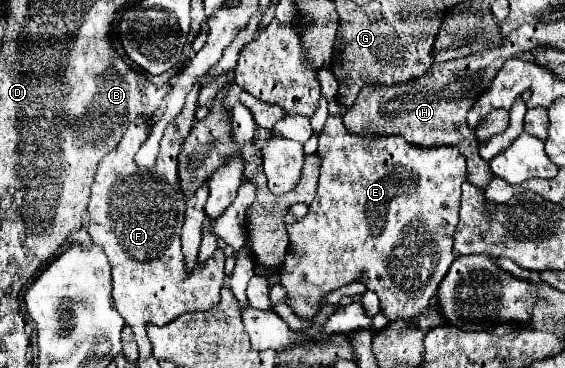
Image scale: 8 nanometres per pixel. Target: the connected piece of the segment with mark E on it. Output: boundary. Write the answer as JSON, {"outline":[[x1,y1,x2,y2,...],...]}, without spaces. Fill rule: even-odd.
{"outline":[[329,116,325,122,323,132,319,134,319,148,317,154,321,156,321,178,319,178,319,188,317,196,309,206,309,214,303,216,301,220,287,224,287,234,289,234,289,250,285,256,285,262,281,266,281,280,279,284,287,290,287,306,297,314,307,320,313,320,313,316,319,312,321,302,325,296,349,282,365,282,367,290,373,290,379,300,381,300,381,310,389,320,397,318,413,318,417,316,433,296,437,294,439,282,447,274,451,262,453,262,453,230,457,226,457,210,459,210,459,198,461,198,461,184,467,180,467,168,465,168,465,156,459,154,457,148,417,148,401,136,363,136,363,134,353,134,345,128,341,116]]}

